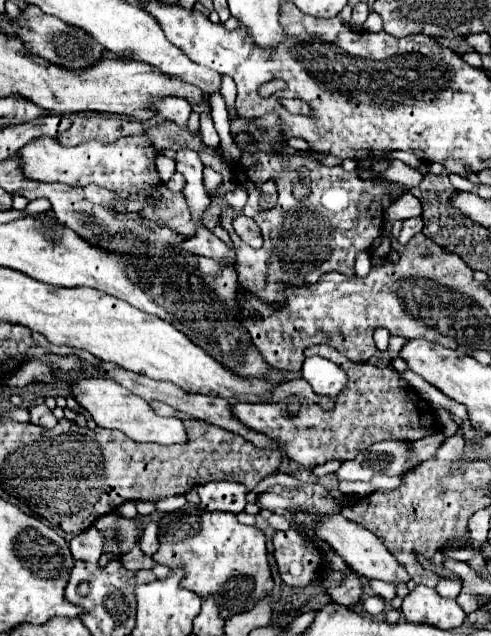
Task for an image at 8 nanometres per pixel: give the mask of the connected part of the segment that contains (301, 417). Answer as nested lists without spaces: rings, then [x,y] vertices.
[[[311,346],[305,350],[305,356],[323,356],[341,364],[347,372],[347,388],[337,396],[337,406],[331,410],[331,416],[309,416],[309,410],[299,410],[295,418],[289,418],[285,404],[233,404],[231,410],[235,418],[251,430],[265,434],[275,440],[285,454],[303,464],[323,464],[327,460],[353,460],[363,448],[379,440],[417,440],[433,434],[435,412],[433,408],[405,382],[393,368],[377,368],[371,364],[355,364],[347,360],[341,352],[331,346]]]

